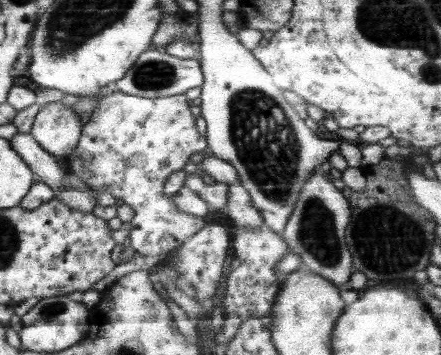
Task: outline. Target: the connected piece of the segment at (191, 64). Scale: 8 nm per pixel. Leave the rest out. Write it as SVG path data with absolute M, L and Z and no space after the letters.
M148 50L140 59L128 70L128 74L118 80L115 86L118 91L133 96L161 98L185 94L192 88L200 88L204 82L202 77L200 59L180 59L170 56L166 52L158 50Z

